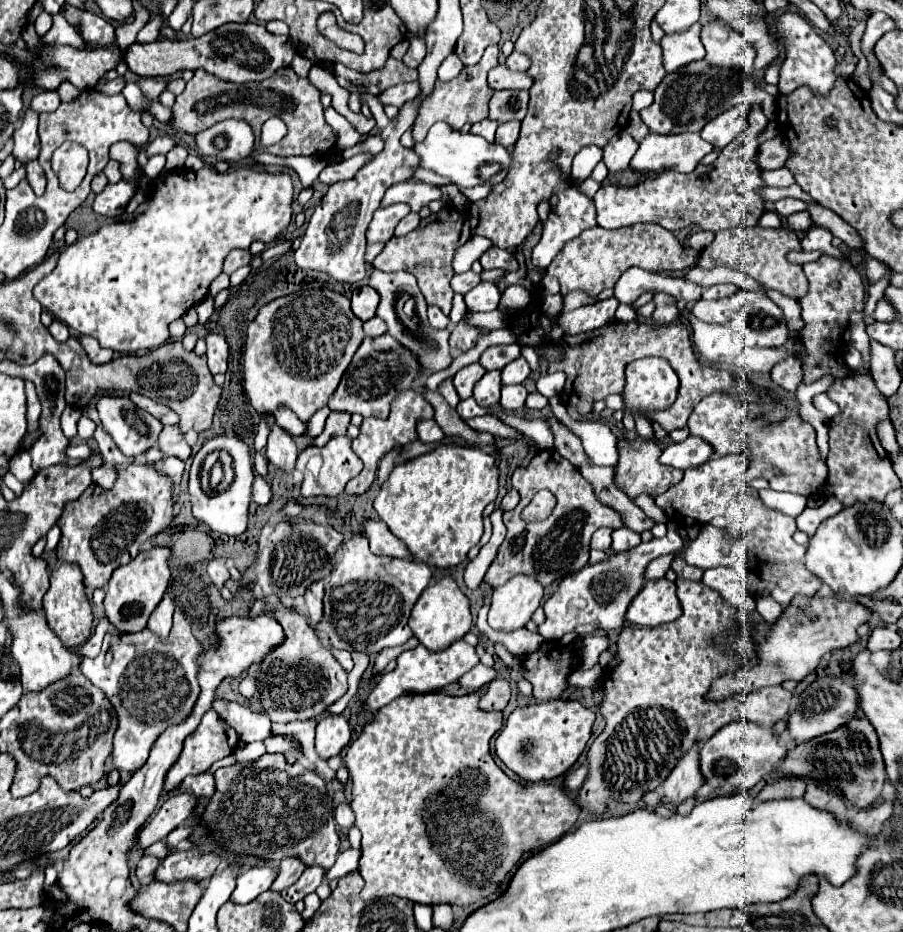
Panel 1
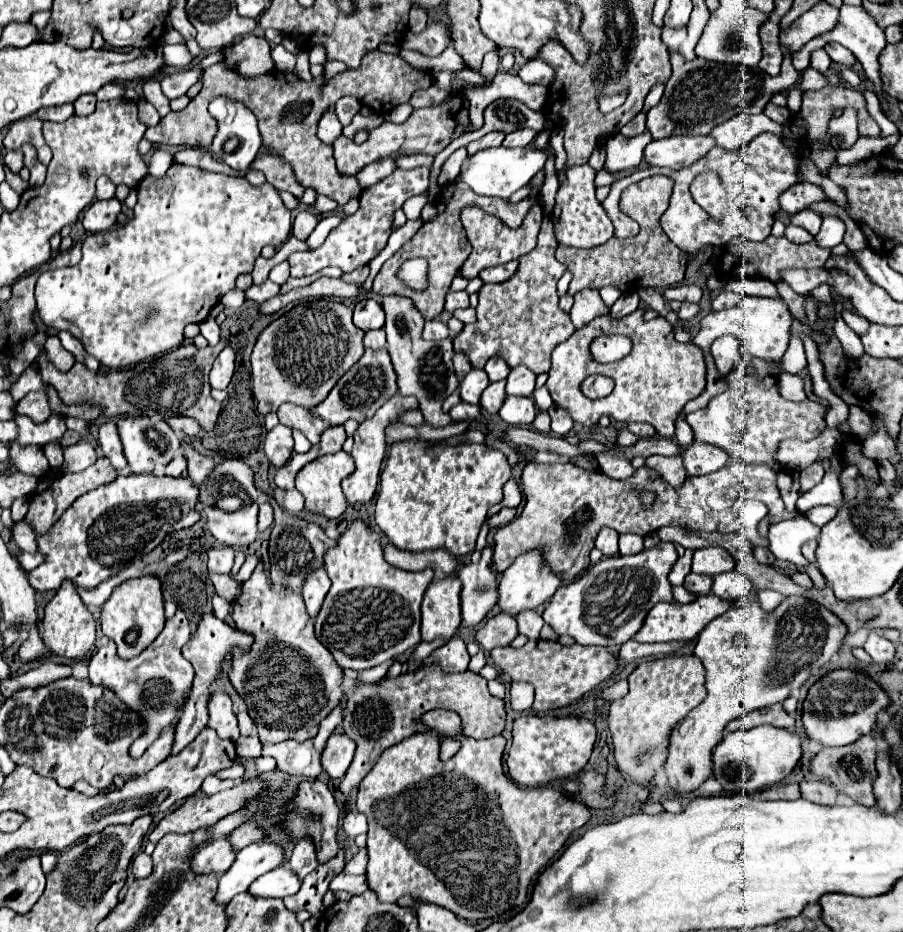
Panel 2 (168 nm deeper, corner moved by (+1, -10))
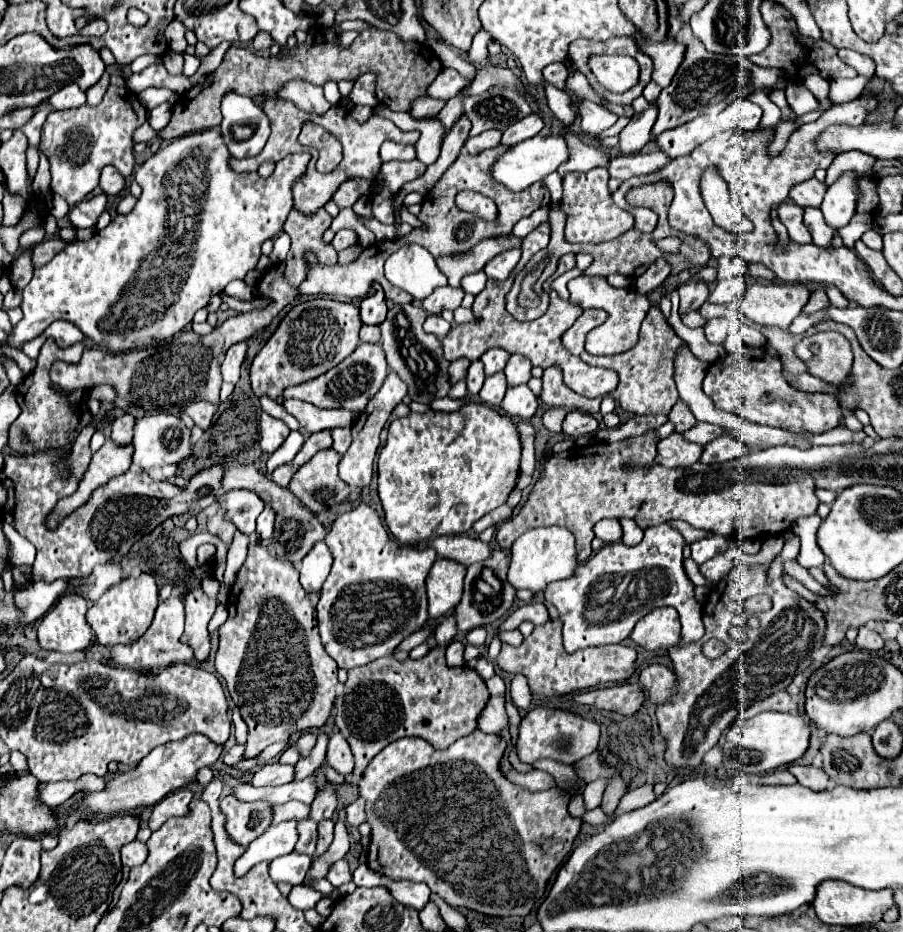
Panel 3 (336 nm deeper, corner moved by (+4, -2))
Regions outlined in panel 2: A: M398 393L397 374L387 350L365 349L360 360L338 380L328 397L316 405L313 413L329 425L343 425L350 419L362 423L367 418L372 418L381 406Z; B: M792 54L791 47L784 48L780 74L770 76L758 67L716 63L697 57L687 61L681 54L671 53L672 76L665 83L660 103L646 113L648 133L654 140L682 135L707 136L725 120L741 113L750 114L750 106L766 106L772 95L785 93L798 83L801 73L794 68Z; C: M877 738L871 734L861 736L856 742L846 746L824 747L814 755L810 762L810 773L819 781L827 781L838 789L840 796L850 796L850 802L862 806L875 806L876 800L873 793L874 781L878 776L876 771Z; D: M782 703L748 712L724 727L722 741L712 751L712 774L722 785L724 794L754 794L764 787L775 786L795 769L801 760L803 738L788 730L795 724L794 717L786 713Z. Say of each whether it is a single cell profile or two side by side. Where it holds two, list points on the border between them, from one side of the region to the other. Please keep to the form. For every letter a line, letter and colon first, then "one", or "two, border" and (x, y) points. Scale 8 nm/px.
A: one
B: one
C: one
D: two, border (783, 728), (763, 724), (738, 729), (723, 735)

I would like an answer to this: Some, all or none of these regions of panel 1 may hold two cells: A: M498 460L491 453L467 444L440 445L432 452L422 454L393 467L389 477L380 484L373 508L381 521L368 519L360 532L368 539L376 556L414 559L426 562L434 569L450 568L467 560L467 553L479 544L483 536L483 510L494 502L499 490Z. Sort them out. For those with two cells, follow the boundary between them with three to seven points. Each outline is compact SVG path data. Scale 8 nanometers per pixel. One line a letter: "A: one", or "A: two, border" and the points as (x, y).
A: two, border (381, 521), (406, 546), (413, 558)

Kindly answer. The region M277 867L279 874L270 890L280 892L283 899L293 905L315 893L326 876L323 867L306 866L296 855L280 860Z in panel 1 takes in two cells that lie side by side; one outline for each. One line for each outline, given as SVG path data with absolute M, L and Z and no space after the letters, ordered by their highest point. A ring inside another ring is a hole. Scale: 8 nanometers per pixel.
M294 855L293 857L280 860L277 867L279 874L270 889L274 892L282 892L285 888L295 884L308 866L301 861L299 856Z
M308 866L301 874L299 880L282 890L281 896L284 900L295 905L299 900L304 900L308 894L315 893L316 888L321 885L321 881L326 876L326 871L321 866Z

